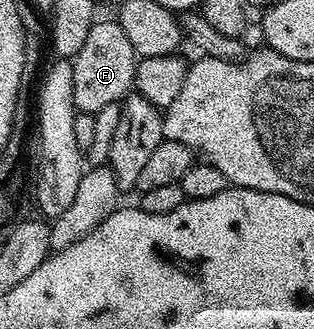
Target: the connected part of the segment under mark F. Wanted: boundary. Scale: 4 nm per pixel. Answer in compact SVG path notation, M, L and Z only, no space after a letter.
M95 20L92 31L88 31L88 40L84 47L76 51L72 58L72 95L74 108L79 113L100 111L100 107L119 104L134 89L134 76L140 58L135 53L128 35L118 25L117 20Z

